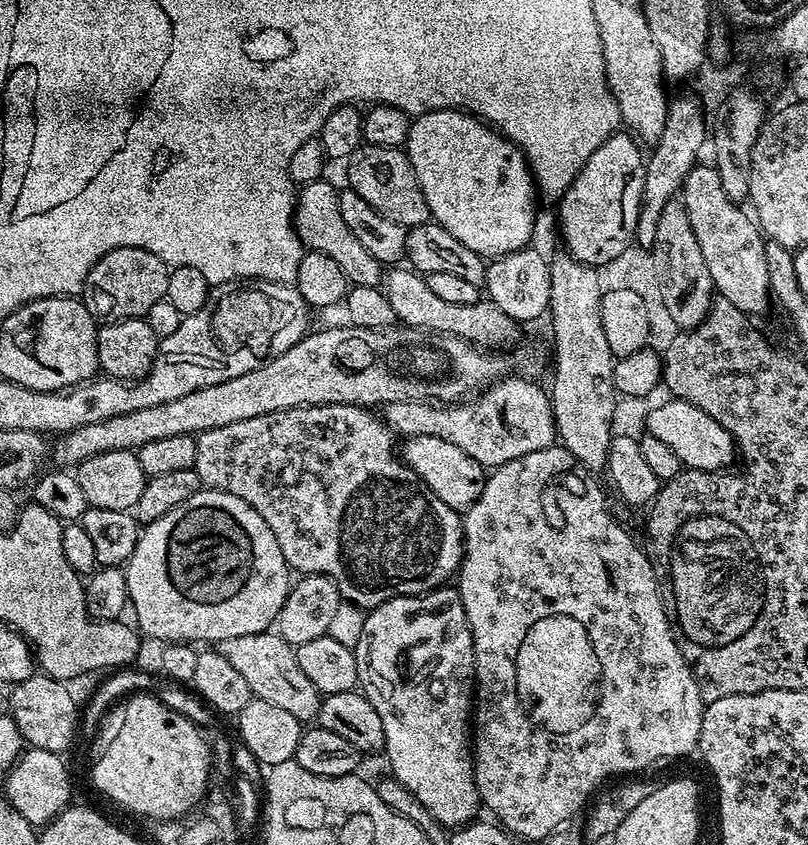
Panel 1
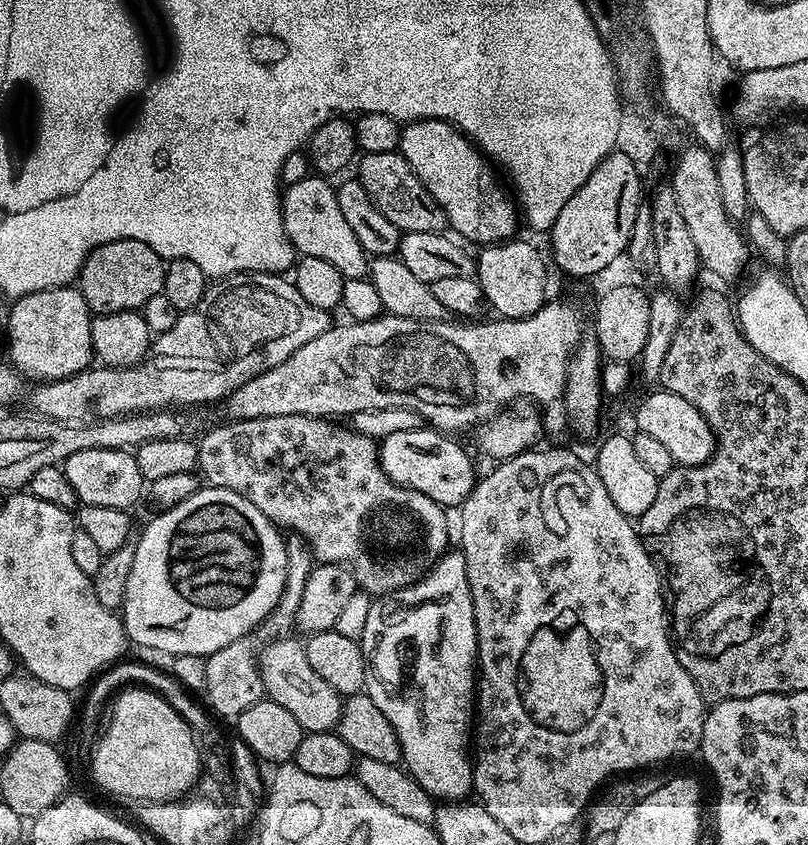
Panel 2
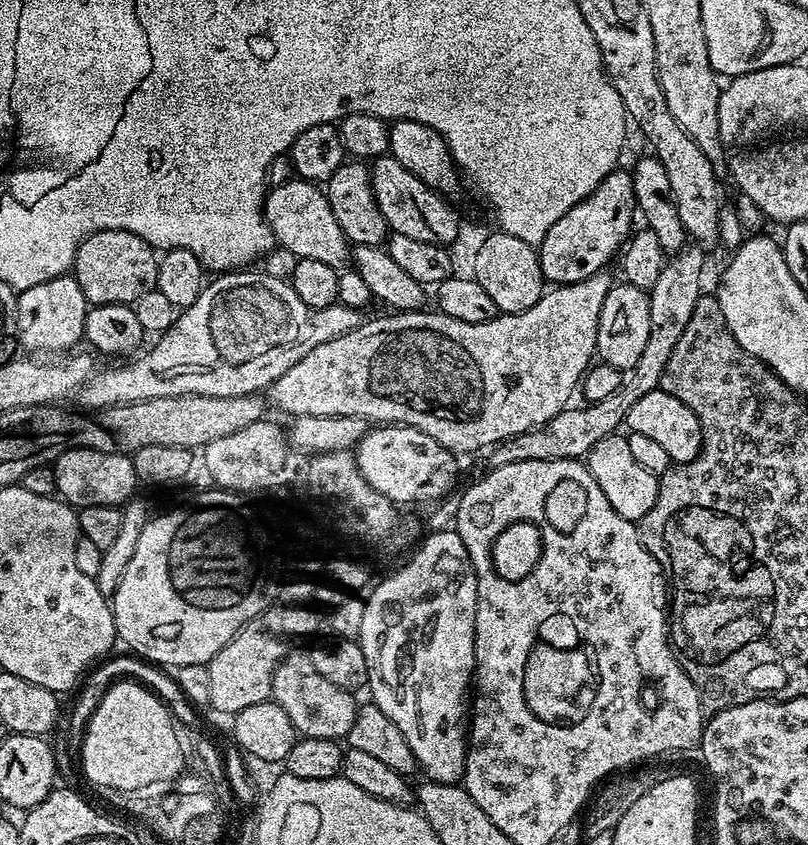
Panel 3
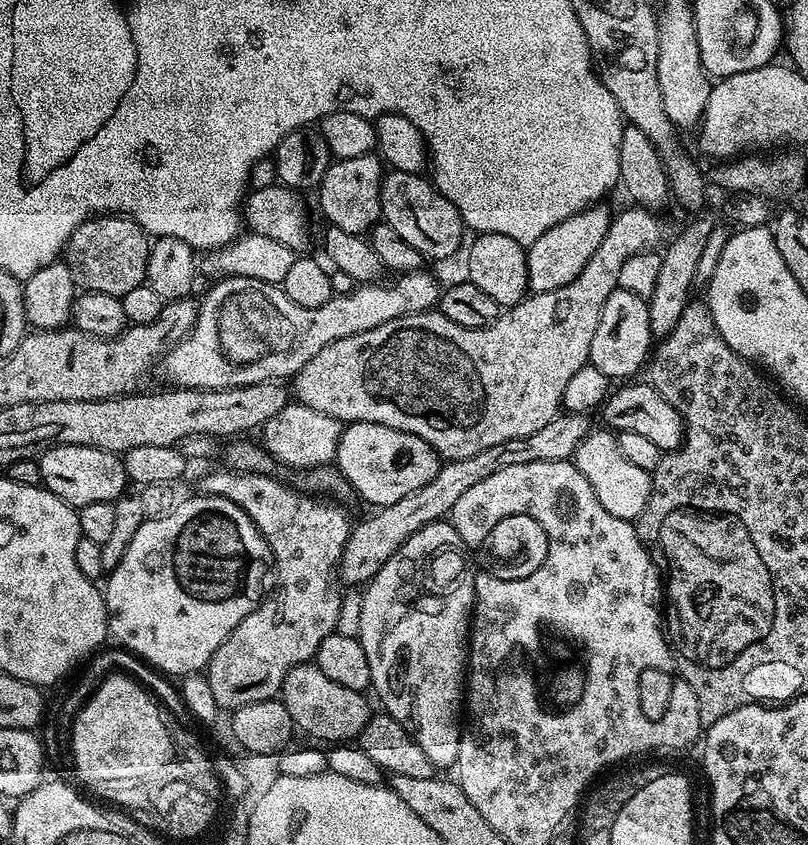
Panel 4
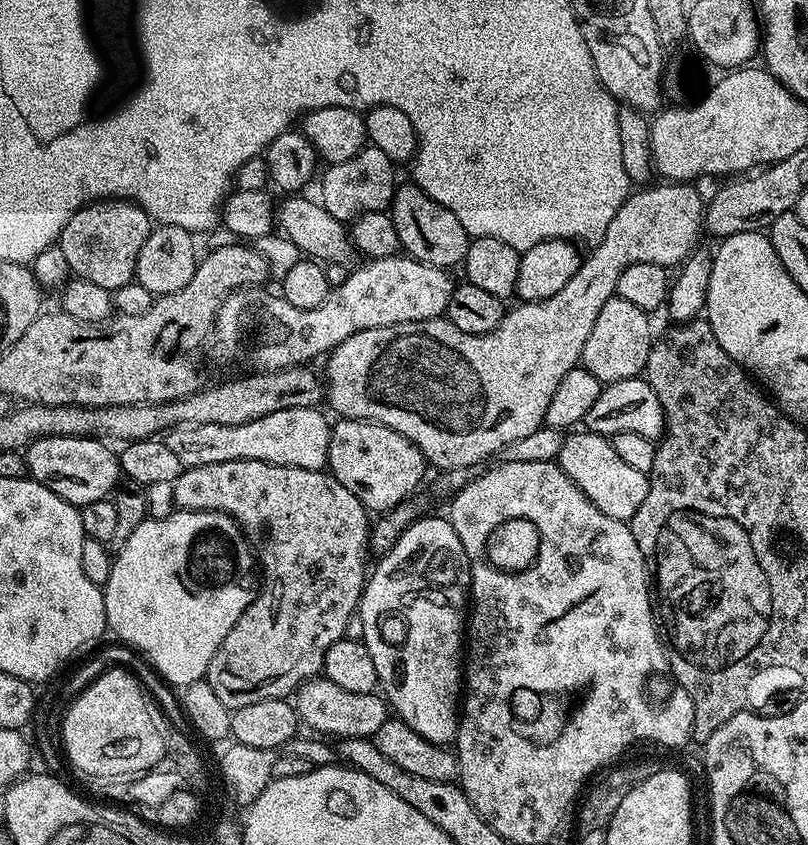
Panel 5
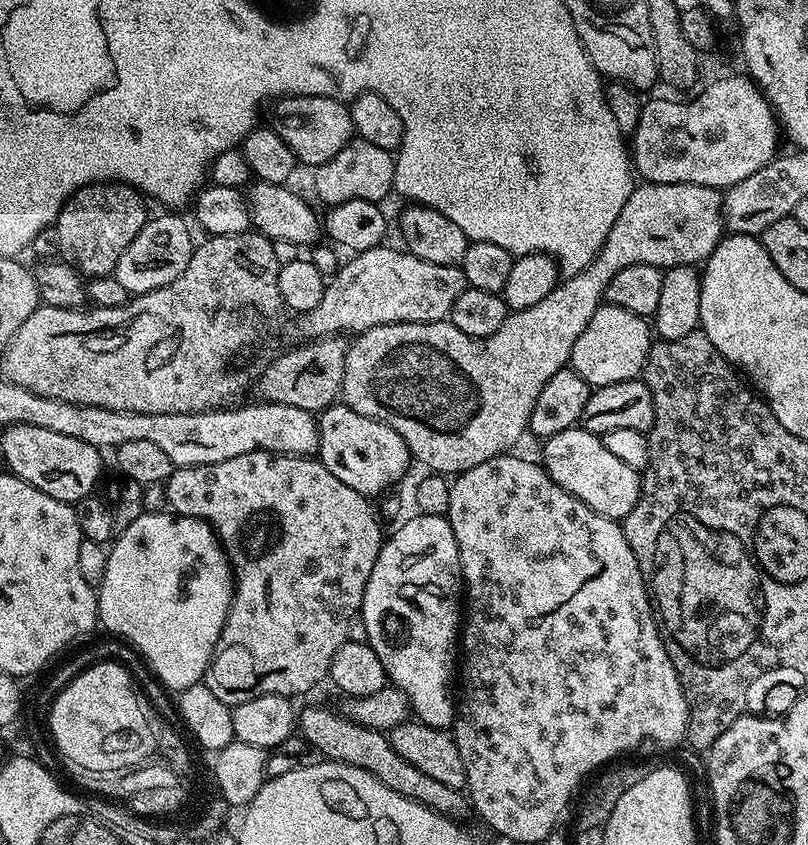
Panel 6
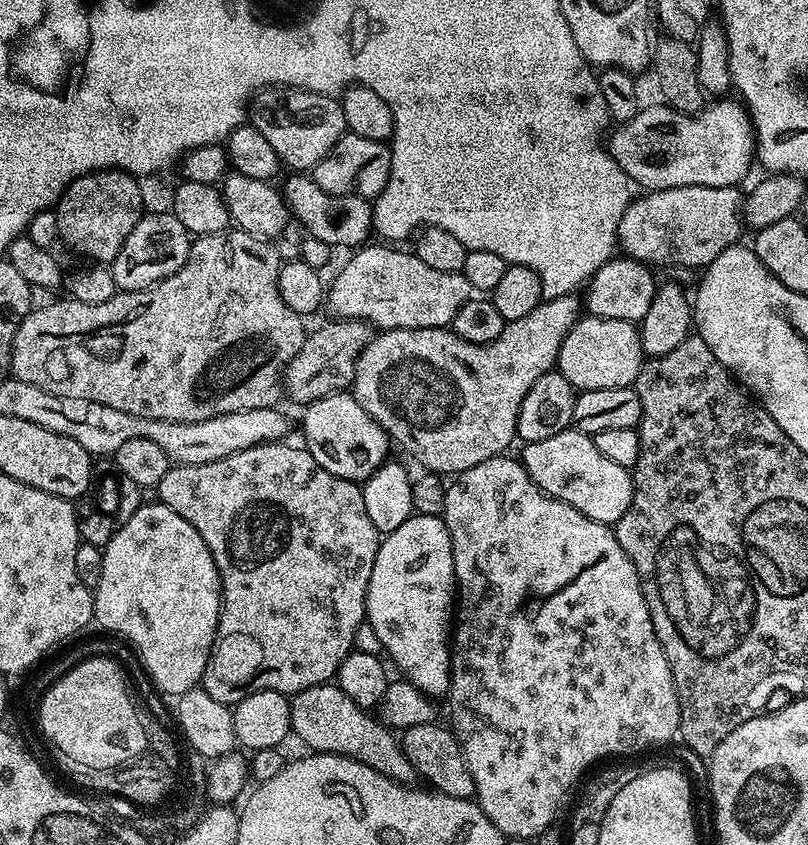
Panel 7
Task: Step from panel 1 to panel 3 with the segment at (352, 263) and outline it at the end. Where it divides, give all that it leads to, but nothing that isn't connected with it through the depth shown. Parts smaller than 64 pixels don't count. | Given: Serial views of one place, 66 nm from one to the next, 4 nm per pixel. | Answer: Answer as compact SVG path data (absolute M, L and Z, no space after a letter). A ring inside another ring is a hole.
M293 178L282 186L268 188L264 198L264 220L270 226L275 243L297 258L314 258L314 262L326 262L326 266L337 270L349 267L349 242L330 210L327 191L319 183Z

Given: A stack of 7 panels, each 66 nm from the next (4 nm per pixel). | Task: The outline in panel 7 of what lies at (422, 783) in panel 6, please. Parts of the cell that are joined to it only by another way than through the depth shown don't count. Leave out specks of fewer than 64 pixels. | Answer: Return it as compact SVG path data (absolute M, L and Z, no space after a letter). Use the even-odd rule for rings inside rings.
M335 682L310 686L306 690L295 693L290 700L290 722L292 723L291 735L297 736L308 747L305 749L313 753L325 756L345 756L354 762L362 762L362 766L370 766L370 770L378 770L378 774L399 784L412 786L417 783L416 771L414 766L410 766L397 733L388 725L383 724L369 709L359 708L354 702L350 702L350 698L346 698L340 685Z

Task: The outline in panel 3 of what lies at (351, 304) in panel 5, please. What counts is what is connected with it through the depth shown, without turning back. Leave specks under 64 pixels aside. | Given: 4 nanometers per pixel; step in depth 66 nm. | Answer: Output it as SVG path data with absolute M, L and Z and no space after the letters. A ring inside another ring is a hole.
M229 270L209 279L195 302L177 315L174 326L162 333L157 339L160 341L145 356L137 355L133 364L120 362L117 368L93 371L87 382L74 393L74 400L80 403L77 405L94 413L110 406L146 402L150 398L178 398L186 394L234 398L260 394L275 380L282 378L294 362L310 354L314 346L330 342L330 338L346 334L362 322L359 308L347 308L339 302L325 308L308 308L306 302L294 294L287 279L272 277L265 270L248 271L252 270Z

